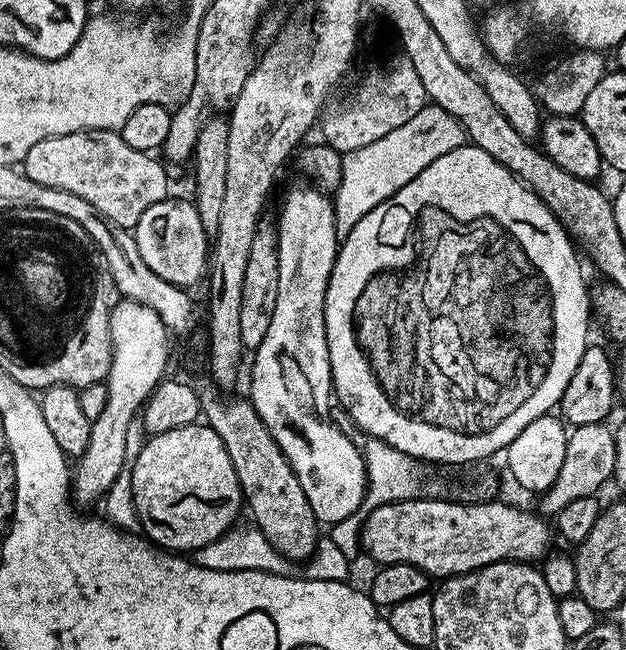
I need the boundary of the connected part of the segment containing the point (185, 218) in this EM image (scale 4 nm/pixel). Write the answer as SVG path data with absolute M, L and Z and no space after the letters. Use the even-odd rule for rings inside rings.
M169 198L150 206L150 210L146 210L146 214L142 214L142 218L138 218L134 235L138 254L142 254L142 262L146 262L146 266L150 266L150 270L154 270L154 274L158 274L158 278L166 278L166 282L177 284L185 290L191 289L191 284L196 284L199 280L201 283L205 279L210 255L210 238L202 226L202 220L198 218L198 210L191 199Z

